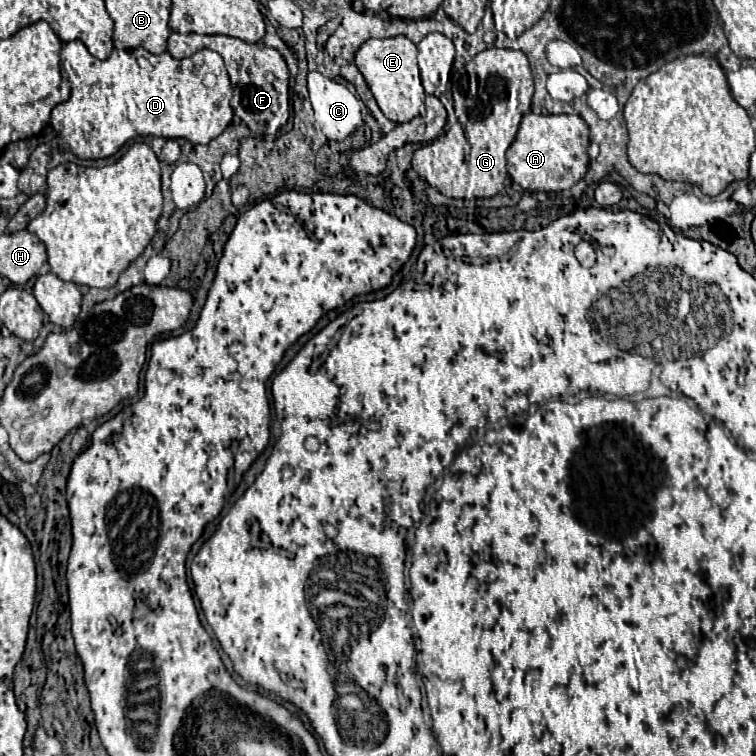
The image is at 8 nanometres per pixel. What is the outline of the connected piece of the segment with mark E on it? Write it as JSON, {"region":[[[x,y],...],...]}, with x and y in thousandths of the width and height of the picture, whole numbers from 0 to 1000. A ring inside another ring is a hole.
{"region":[[[536,48],[491,50],[480,56],[470,69],[470,85],[480,98],[485,114],[491,116],[504,148],[525,164],[541,161],[549,153],[563,151],[563,123],[560,122],[557,103],[554,103],[552,69],[549,58]]]}

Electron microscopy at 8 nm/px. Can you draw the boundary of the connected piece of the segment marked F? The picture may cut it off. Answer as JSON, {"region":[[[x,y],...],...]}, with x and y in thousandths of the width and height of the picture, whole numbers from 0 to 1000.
{"region":[[[229,42],[224,48],[221,69],[229,77],[245,77],[258,71],[266,63],[276,63],[287,69],[306,103],[308,148],[329,167],[329,172],[340,180],[364,177],[382,159],[382,93],[374,74],[351,58],[327,58],[316,50],[306,48],[266,48],[266,45],[237,45]]]}

